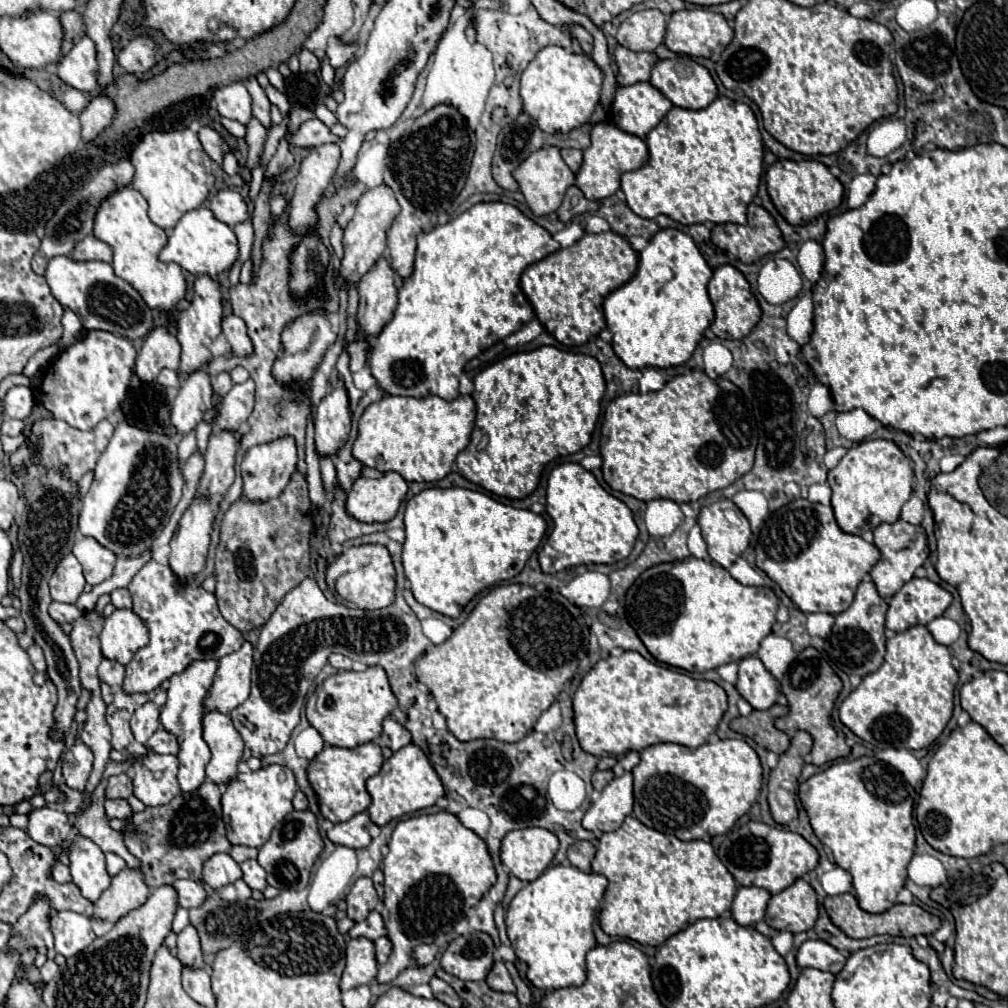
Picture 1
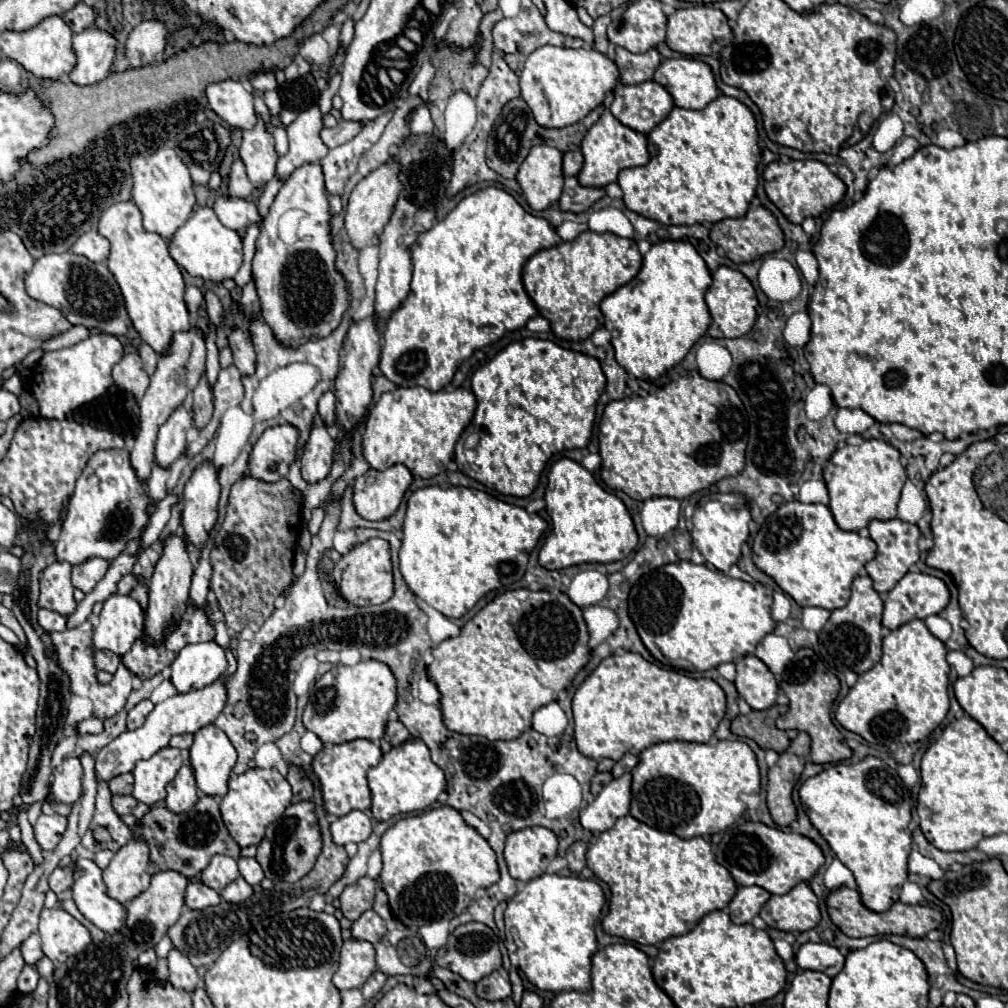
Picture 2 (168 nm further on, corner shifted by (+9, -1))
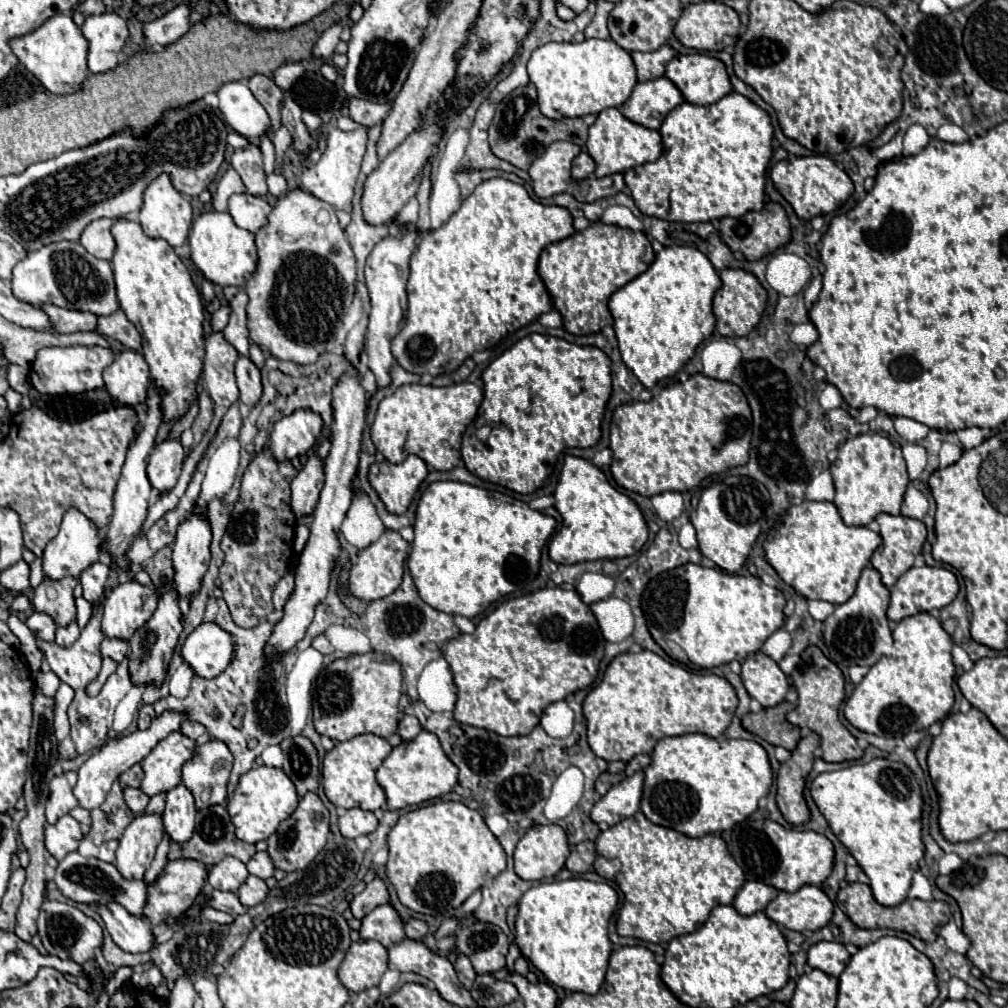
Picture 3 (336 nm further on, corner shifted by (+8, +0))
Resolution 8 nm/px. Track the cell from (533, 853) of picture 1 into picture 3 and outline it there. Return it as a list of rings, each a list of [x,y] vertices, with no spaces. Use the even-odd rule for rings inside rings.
[[[560,825],[532,827],[516,845],[514,865],[520,879],[538,881],[554,877],[566,863],[570,845],[566,831]]]

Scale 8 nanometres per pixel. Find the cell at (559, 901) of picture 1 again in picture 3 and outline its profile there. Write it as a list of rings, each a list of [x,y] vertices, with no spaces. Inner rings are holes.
[[[566,879],[566,881],[544,883],[528,889],[522,895],[518,903],[514,939],[522,949],[522,955],[534,967],[538,967],[550,983],[566,991],[582,991],[588,995],[596,995],[604,981],[608,959],[614,949],[612,941],[608,939],[608,925],[616,907],[618,907],[618,893],[608,883],[596,883],[588,879]]]

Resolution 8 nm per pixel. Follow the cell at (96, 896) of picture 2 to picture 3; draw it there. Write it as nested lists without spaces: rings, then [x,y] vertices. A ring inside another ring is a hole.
[[[118,903],[94,905],[100,917],[104,919],[106,929],[110,931],[114,943],[128,953],[146,953],[154,947],[154,931],[150,923],[140,917],[130,915]]]

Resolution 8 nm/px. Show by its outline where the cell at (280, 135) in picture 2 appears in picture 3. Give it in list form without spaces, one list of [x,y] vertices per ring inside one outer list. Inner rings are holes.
[[[272,173],[272,175],[268,177],[268,189],[270,189],[270,195],[272,195],[272,197],[282,197],[282,195],[288,191],[286,179],[284,179],[282,175]]]

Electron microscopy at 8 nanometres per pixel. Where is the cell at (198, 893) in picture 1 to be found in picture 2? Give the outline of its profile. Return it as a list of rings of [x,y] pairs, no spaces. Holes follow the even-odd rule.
[[[189,882],[187,892],[185,892],[185,904],[189,908],[197,908],[203,910],[207,906],[215,906],[221,902],[221,896],[211,890],[209,886],[205,886],[203,882]]]

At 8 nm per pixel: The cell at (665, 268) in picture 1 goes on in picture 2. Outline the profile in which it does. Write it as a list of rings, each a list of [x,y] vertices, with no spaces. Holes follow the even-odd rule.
[[[663,240],[651,246],[651,250],[643,256],[643,266],[633,282],[615,290],[601,302],[601,312],[605,316],[605,328],[611,332],[611,346],[615,348],[617,362],[625,368],[627,374],[641,380],[655,380],[665,370],[679,364],[691,346],[707,332],[711,324],[709,308],[703,300],[705,290],[711,284],[711,274],[691,244],[683,240]]]

